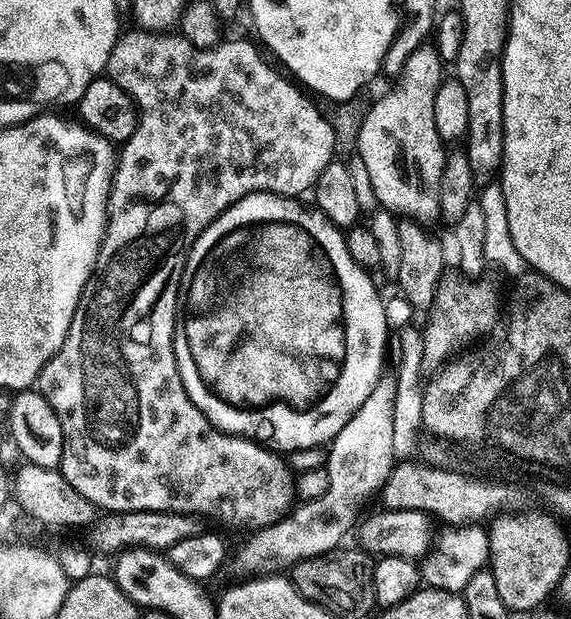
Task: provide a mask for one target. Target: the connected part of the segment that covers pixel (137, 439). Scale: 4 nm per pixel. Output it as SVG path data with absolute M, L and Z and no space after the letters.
M123 30L119 34L105 69L108 78L116 85L120 85L120 89L128 92L139 114L136 133L132 133L132 137L128 137L126 142L121 144L116 155L114 177L110 180L110 203L106 206L106 227L152 227L152 229L148 233L138 231L132 239L128 239L128 243L122 243L110 255L98 253L94 271L88 277L78 307L73 312L68 337L64 337L64 345L60 345L60 349L44 365L44 369L40 369L36 390L46 398L48 405L52 405L60 421L60 429L64 437L61 473L68 481L68 485L72 485L72 489L76 489L76 493L80 493L89 503L93 503L95 508L106 513L175 511L181 515L197 515L207 520L208 518L215 519L226 527L250 527L246 529L267 527L280 521L285 515L289 515L295 506L296 475L291 471L289 462L279 457L269 447L264 447L252 439L244 439L241 435L228 435L225 431L219 431L210 422L209 417L188 397L180 381L174 352L174 329L179 308L178 292L182 266L186 264L186 254L190 252L196 237L200 237L200 233L208 229L208 225L212 225L212 221L216 221L220 213L224 213L233 203L240 201L246 195L265 193L302 197L305 191L307 194L313 188L316 177L320 177L320 173L324 173L326 166L335 158L334 130L329 118L323 112L321 115L314 108L313 101L315 100L297 82L291 81L285 74L278 75L279 68L269 67L266 64L267 56L242 39L234 39L231 43L222 41L216 47L197 47L189 43L180 33L133 30Z

